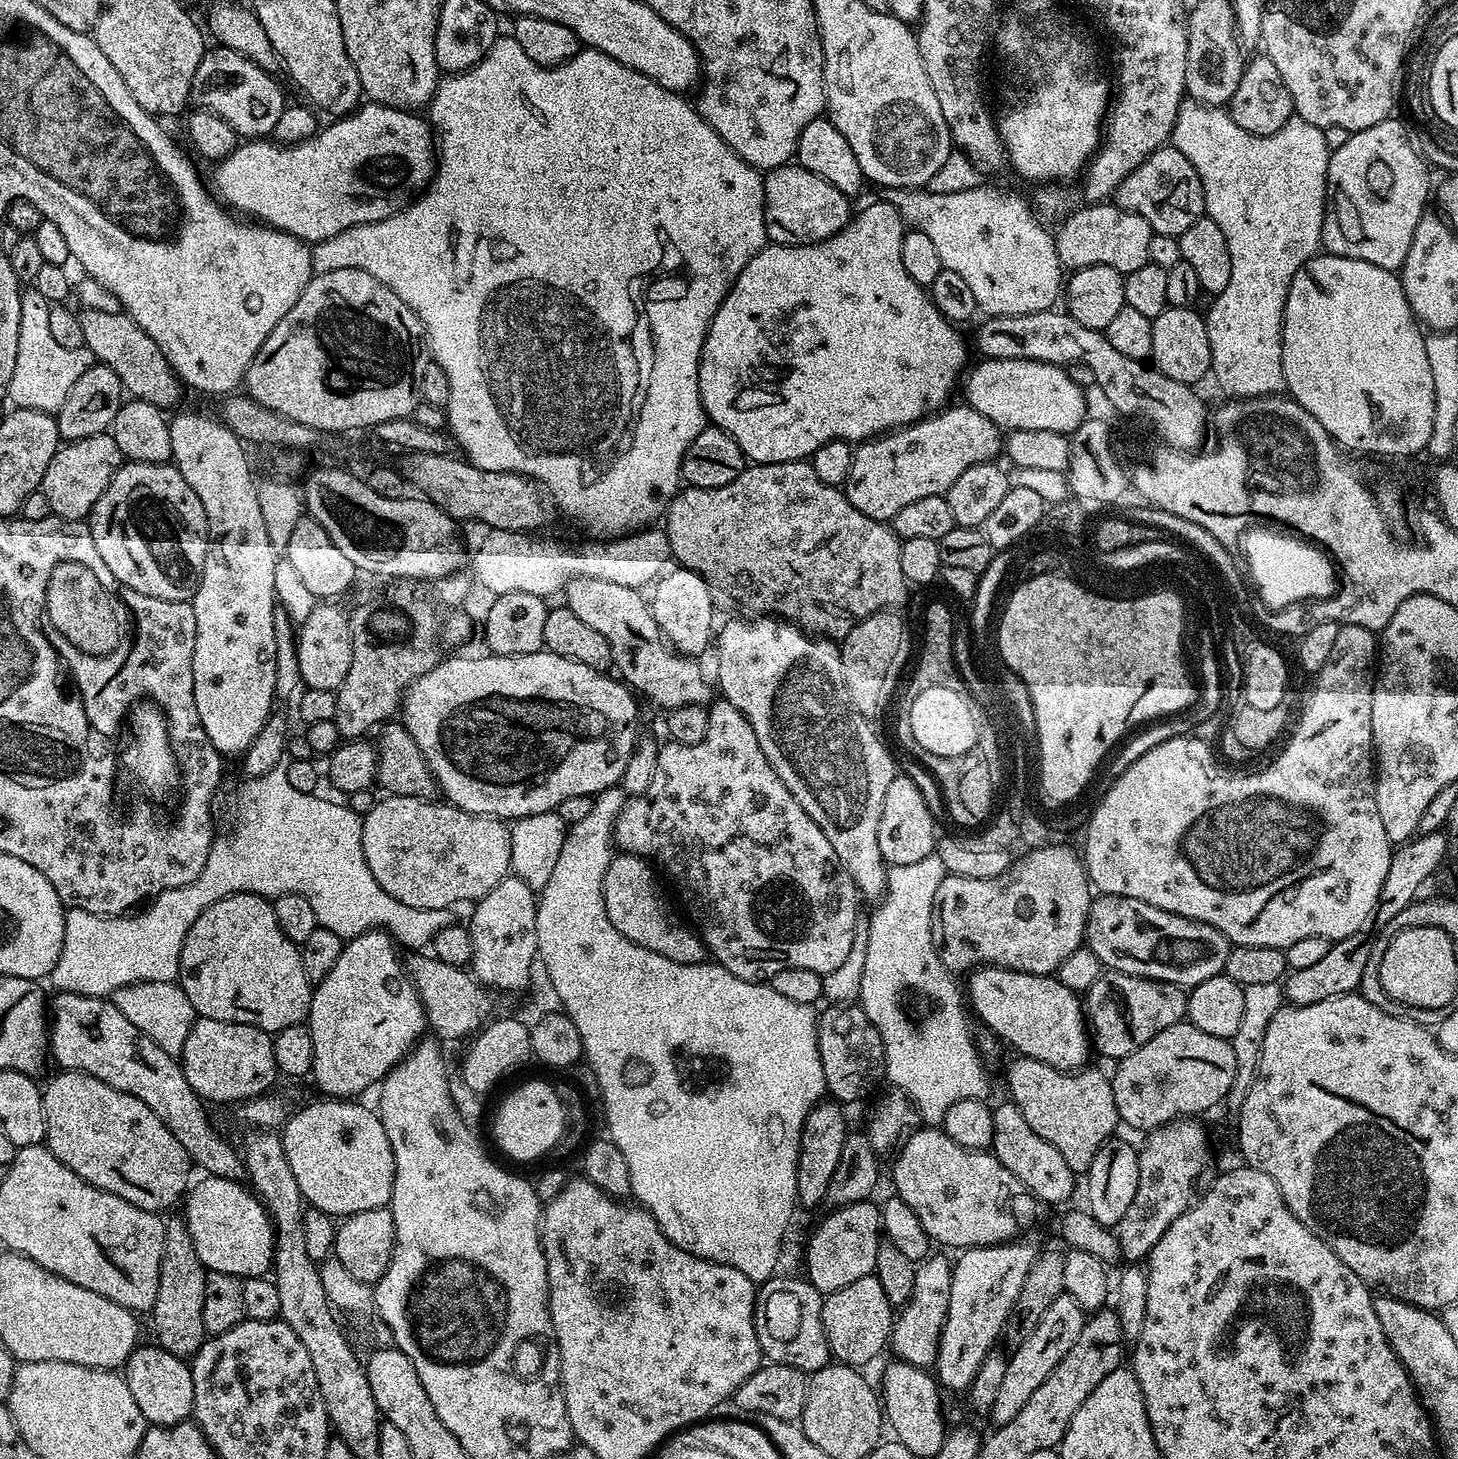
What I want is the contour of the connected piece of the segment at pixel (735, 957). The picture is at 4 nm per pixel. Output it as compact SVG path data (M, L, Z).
M716 698L711 701L708 708L710 726L706 729L706 738L697 744L677 744L668 742L657 751L658 770L654 770L654 778L650 786L640 796L633 796L624 805L618 814L614 829L614 844L621 853L630 856L643 856L657 869L665 868L678 883L684 887L684 908L688 911L687 919L694 925L695 931L705 948L708 949L711 959L721 964L730 974L743 980L767 981L778 970L790 966L802 966L802 970L814 970L825 974L834 971L849 957L850 948L854 943L854 934L858 913L856 913L856 900L858 893L856 883L850 878L846 866L834 854L834 846L818 830L818 822L798 806L794 794L786 790L786 782L778 778L774 766L762 754L762 746L758 746L758 738L754 734L754 726L746 722L746 718L728 700Z

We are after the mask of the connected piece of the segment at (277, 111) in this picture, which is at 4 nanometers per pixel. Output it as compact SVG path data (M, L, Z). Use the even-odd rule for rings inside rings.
M212 46L205 51L202 62L198 62L198 70L194 70L188 98L193 109L201 108L230 122L237 137L268 138L286 106L284 92L276 79L273 73L262 70L262 66L242 58L242 54Z

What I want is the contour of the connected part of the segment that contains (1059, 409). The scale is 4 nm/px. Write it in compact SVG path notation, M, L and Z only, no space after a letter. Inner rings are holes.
M984 358L979 362L963 381L963 399L969 408L986 414L1002 430L1054 430L1071 434L1089 415L1085 389L1061 365L1018 358Z

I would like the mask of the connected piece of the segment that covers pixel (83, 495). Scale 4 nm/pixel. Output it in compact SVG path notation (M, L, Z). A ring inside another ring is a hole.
M107 431L98 433L97 436L82 438L78 441L70 441L61 446L50 458L50 466L46 466L46 474L40 483L40 491L46 494L50 501L50 510L53 516L60 516L63 520L84 520L91 517L94 502L102 498L102 490L110 486L114 474L120 468L122 457L118 450L118 442Z

